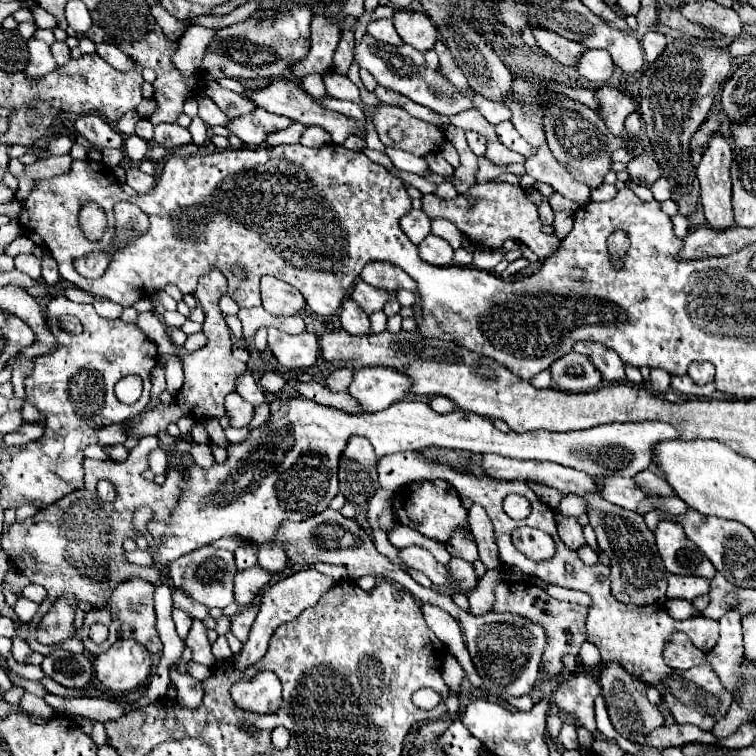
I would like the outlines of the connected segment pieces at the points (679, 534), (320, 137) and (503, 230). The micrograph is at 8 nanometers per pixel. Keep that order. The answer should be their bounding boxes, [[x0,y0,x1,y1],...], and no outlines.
[[655,521,715,579],[301,127,331,147],[421,183,559,259]]

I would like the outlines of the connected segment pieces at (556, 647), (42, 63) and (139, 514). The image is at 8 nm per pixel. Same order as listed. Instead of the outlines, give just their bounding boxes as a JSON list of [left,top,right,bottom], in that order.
[[495,581,587,675],[27,39,57,79],[133,507,151,533]]

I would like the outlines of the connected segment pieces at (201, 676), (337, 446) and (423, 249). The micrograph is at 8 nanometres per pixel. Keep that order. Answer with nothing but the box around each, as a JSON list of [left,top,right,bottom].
[[187,661,213,681],[147,397,679,565],[419,235,453,265]]

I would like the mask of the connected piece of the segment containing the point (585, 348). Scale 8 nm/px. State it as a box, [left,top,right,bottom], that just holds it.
[573,341,625,383]

